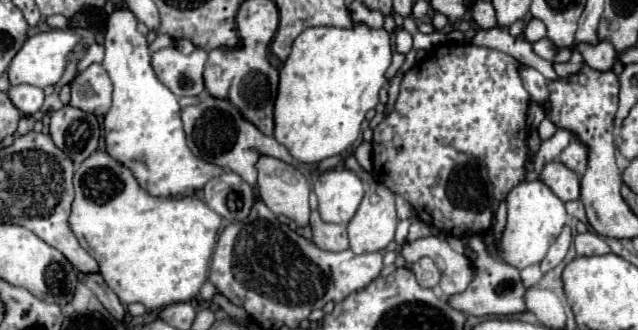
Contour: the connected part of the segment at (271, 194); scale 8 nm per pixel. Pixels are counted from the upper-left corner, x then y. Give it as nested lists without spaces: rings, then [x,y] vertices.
[[[260,156],[260,160],[256,162],[256,170],[258,170],[258,194],[264,200],[264,204],[274,214],[284,214],[290,220],[294,220],[298,226],[306,226],[310,216],[310,206],[308,206],[310,186],[306,176],[294,164],[284,164],[282,160],[276,160],[272,156]]]

